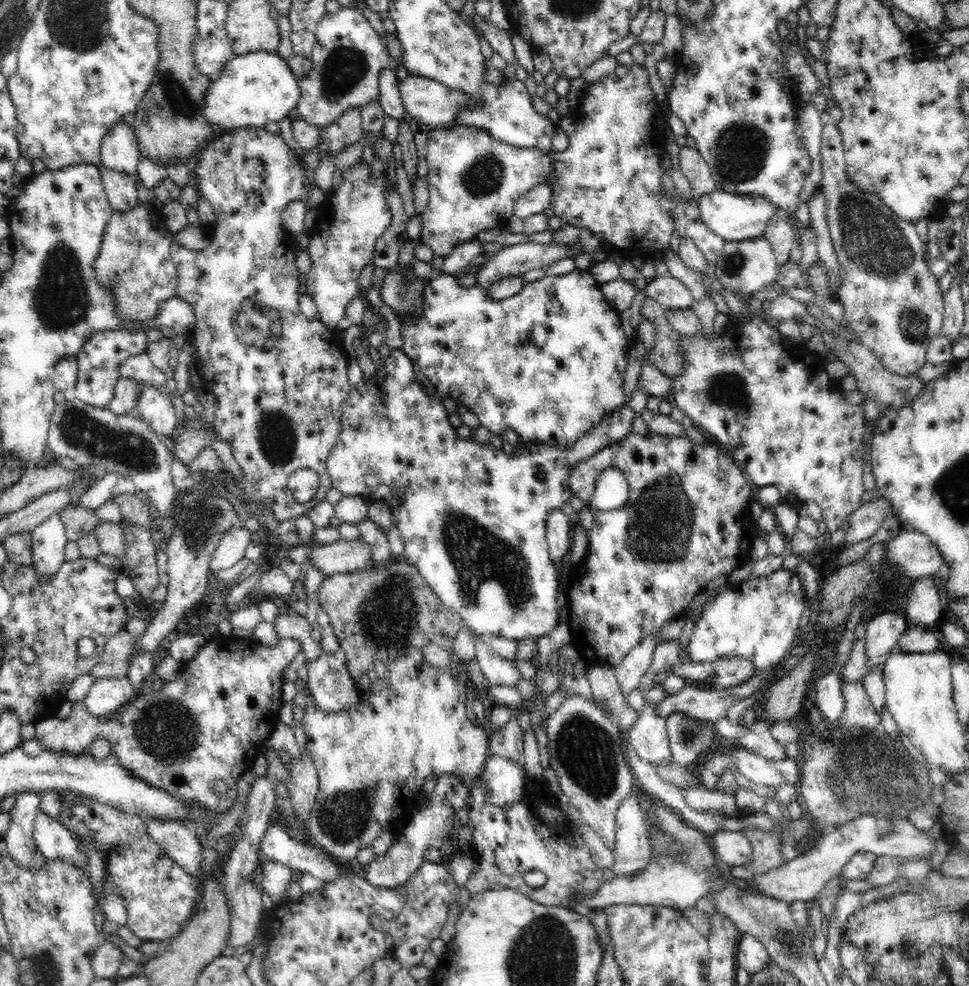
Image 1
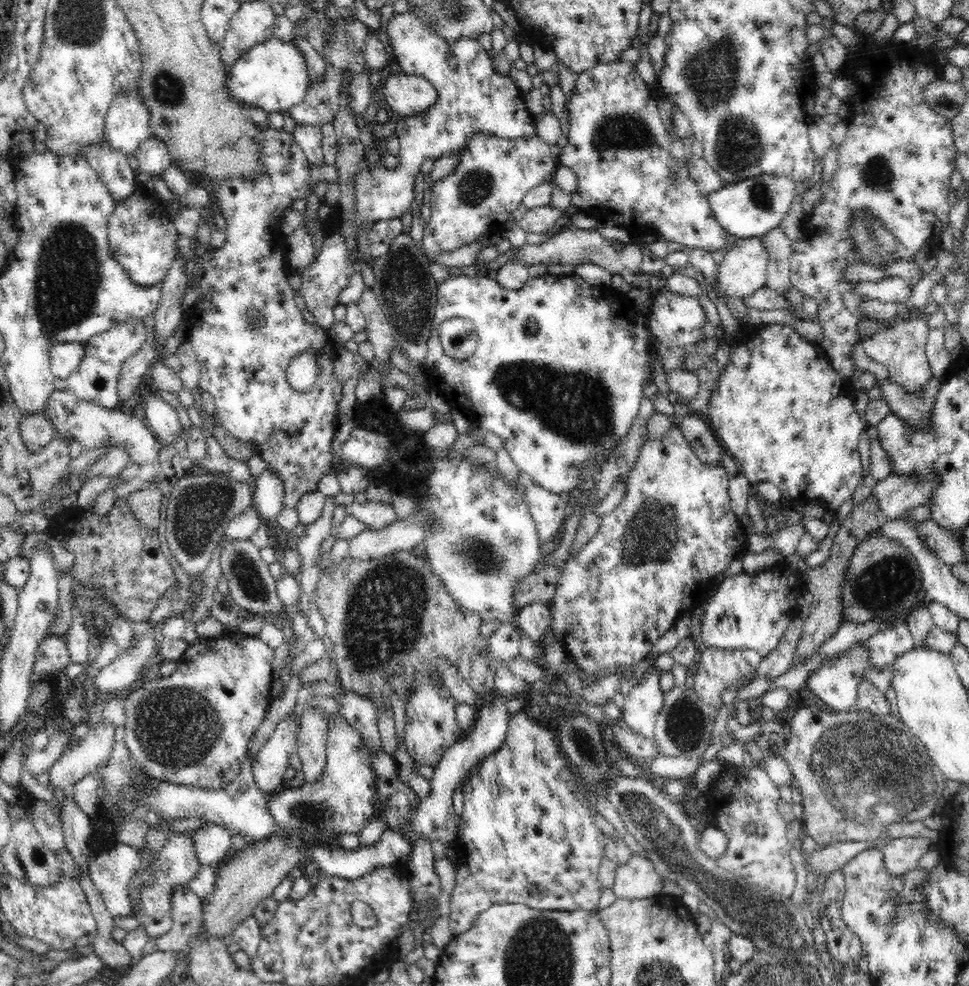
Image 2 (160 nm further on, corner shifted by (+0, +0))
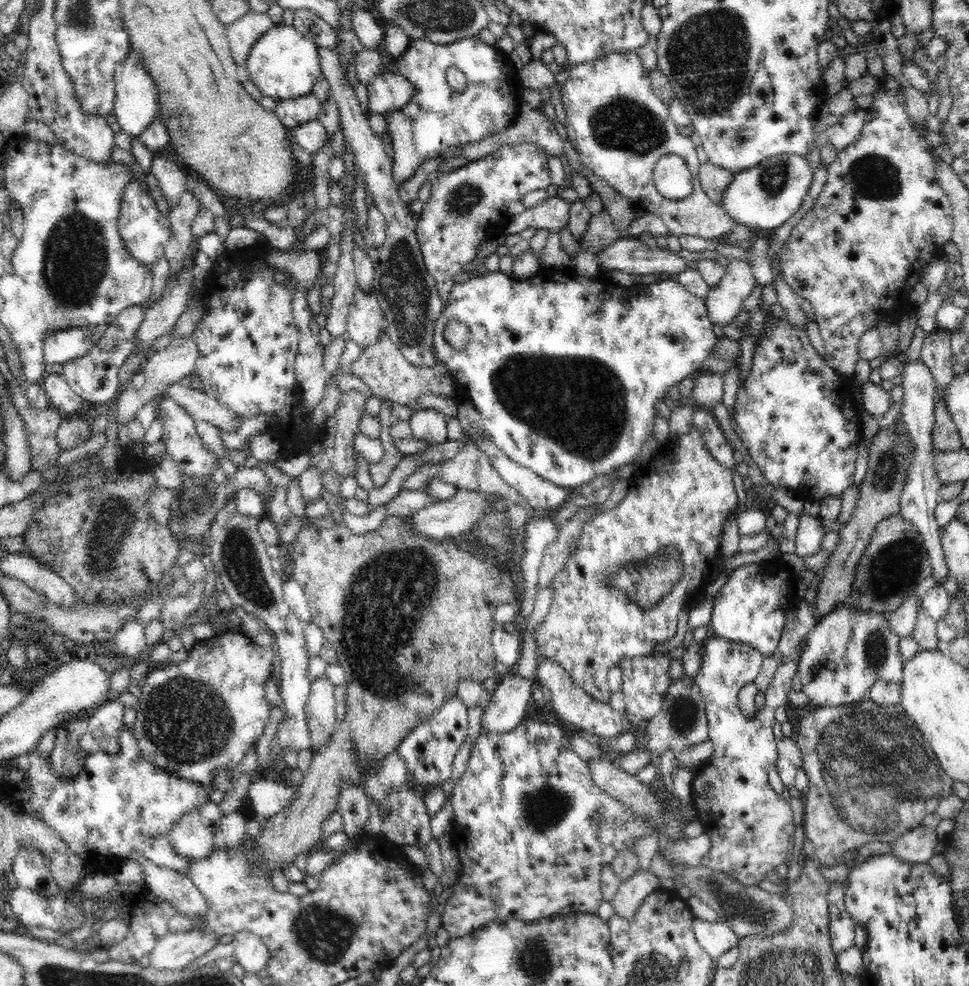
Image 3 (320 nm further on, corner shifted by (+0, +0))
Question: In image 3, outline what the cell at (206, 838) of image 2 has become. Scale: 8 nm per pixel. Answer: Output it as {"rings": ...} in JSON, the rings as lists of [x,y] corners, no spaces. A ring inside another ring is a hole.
{"rings":[[[235,811],[222,815],[222,818],[218,820],[218,828],[212,834],[213,847],[228,850],[233,846],[243,846],[248,821],[246,812]]]}

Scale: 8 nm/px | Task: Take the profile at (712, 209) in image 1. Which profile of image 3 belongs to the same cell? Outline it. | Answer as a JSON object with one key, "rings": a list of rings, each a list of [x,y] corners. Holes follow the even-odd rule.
{"rings":[[[788,153],[773,157],[736,174],[719,203],[735,224],[742,223],[754,233],[772,232],[800,210],[814,180],[814,172],[807,158]]]}

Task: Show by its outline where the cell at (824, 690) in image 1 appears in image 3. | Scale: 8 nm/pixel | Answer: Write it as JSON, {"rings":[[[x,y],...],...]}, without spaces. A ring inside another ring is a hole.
{"rings":[[[844,600],[823,616],[805,637],[797,673],[801,690],[812,705],[857,703],[868,697],[872,684],[877,680],[888,683],[902,680],[901,638],[890,628],[886,613],[860,611]]]}

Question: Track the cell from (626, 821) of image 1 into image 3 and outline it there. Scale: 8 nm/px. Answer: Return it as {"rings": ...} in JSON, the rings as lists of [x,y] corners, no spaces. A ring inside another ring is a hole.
{"rings":[[[638,869],[632,876],[621,881],[614,900],[611,902],[615,912],[624,920],[632,920],[644,899],[651,892],[661,890],[661,881],[662,879],[653,872]]]}

